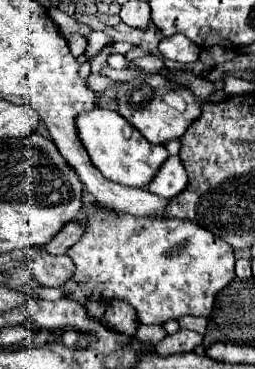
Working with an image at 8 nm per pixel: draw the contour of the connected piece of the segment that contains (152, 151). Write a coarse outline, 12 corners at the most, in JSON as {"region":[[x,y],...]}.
{"region":[[117,111],[77,115],[101,175],[145,187],[169,157]]}

